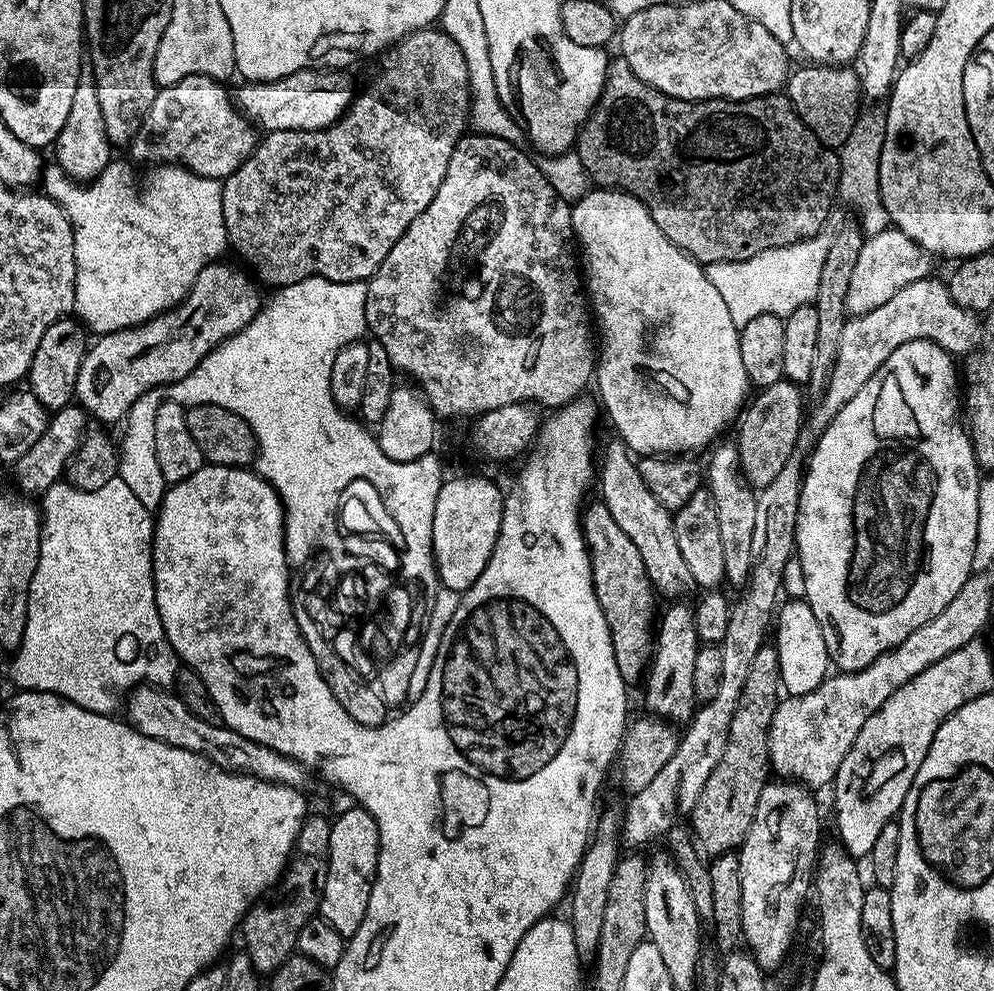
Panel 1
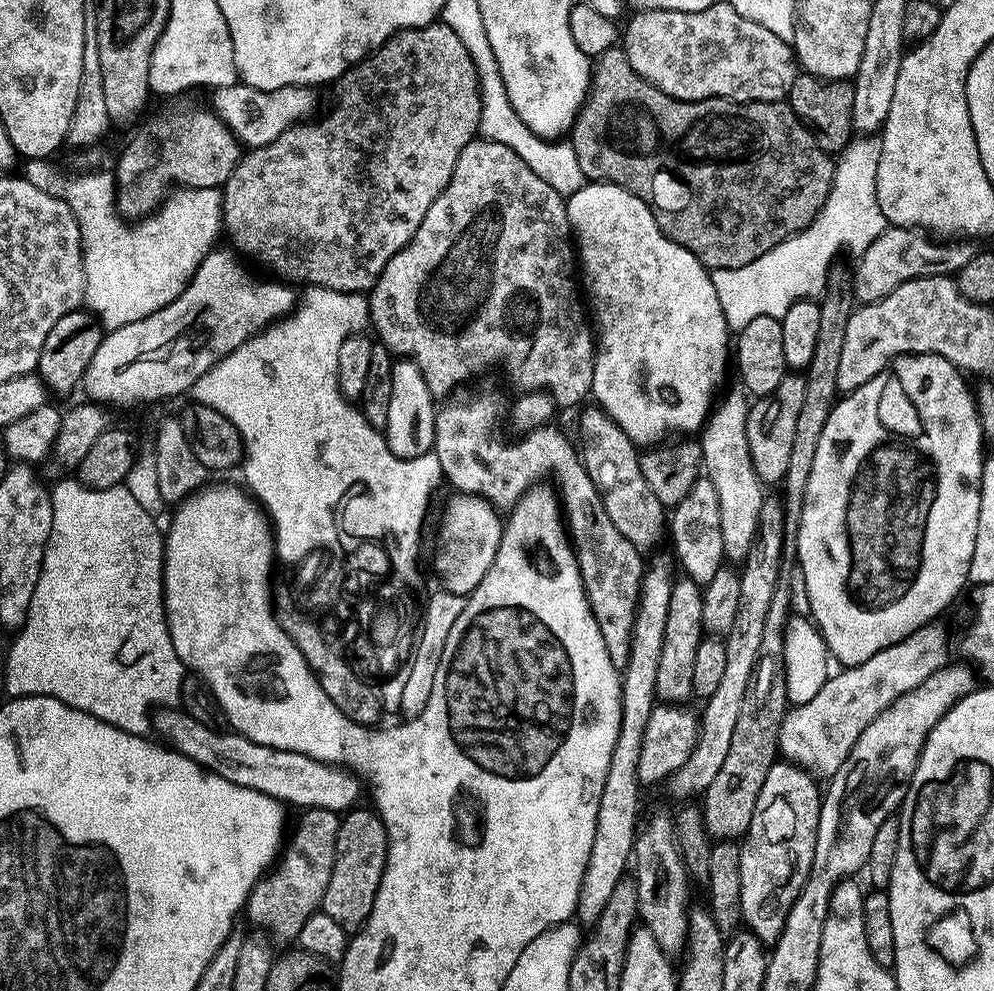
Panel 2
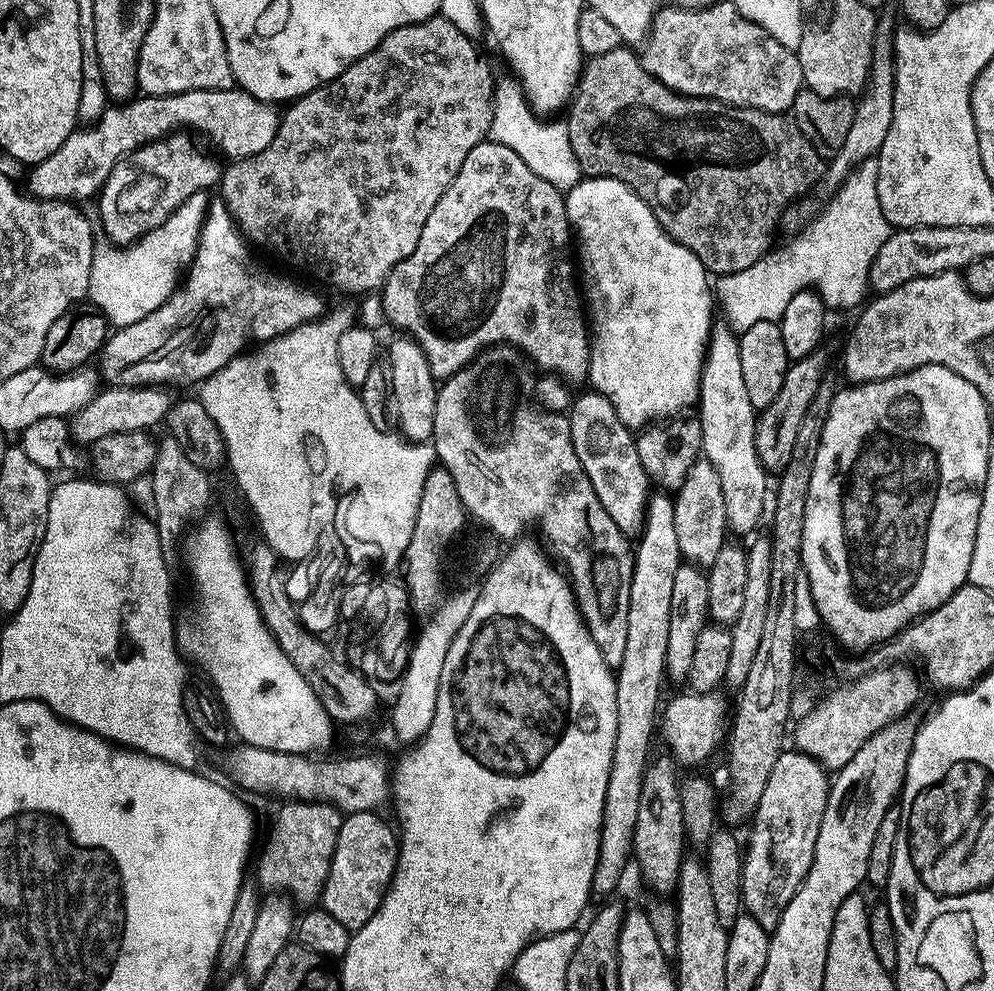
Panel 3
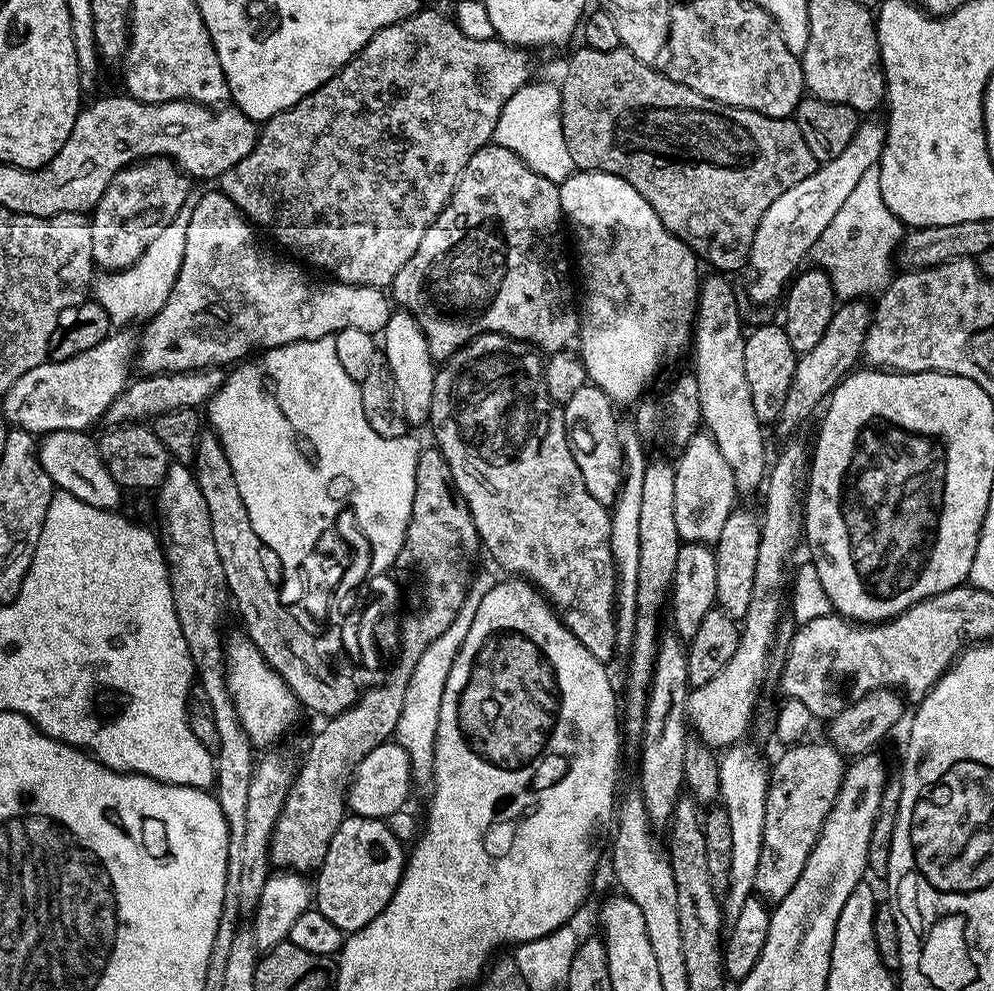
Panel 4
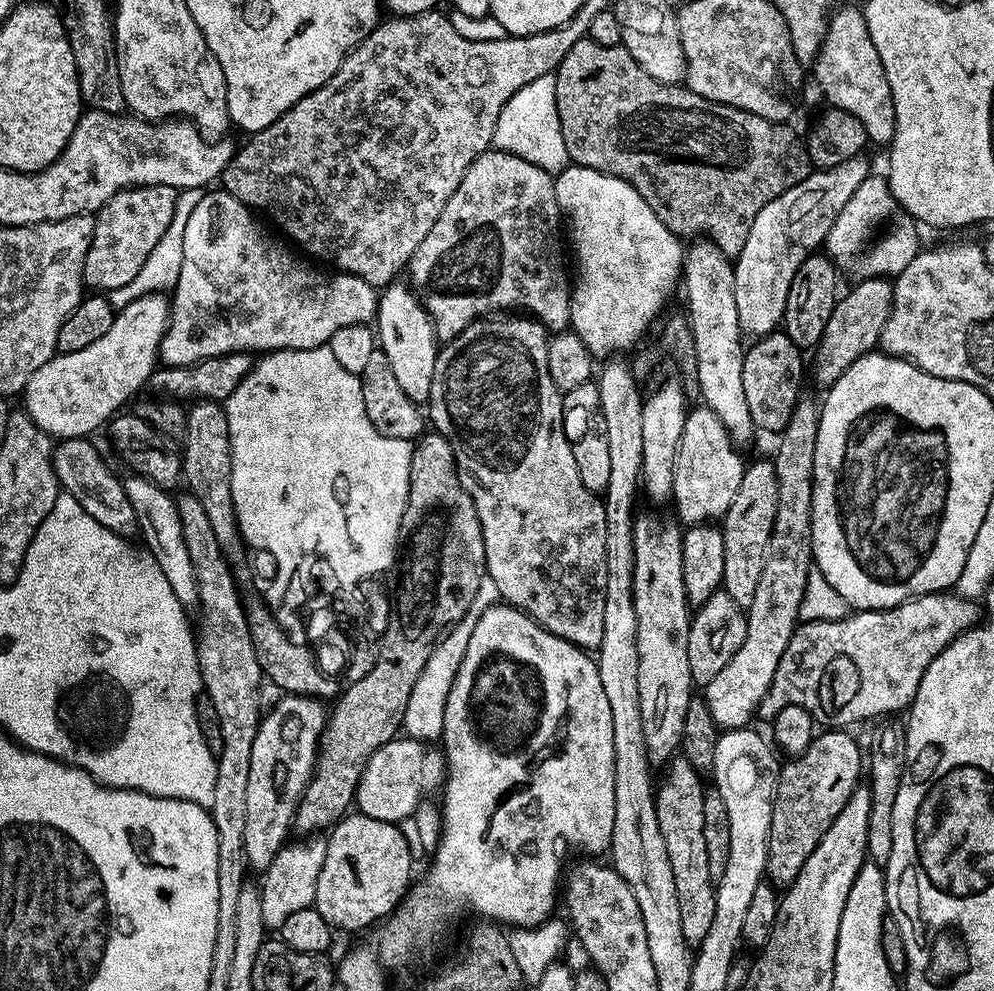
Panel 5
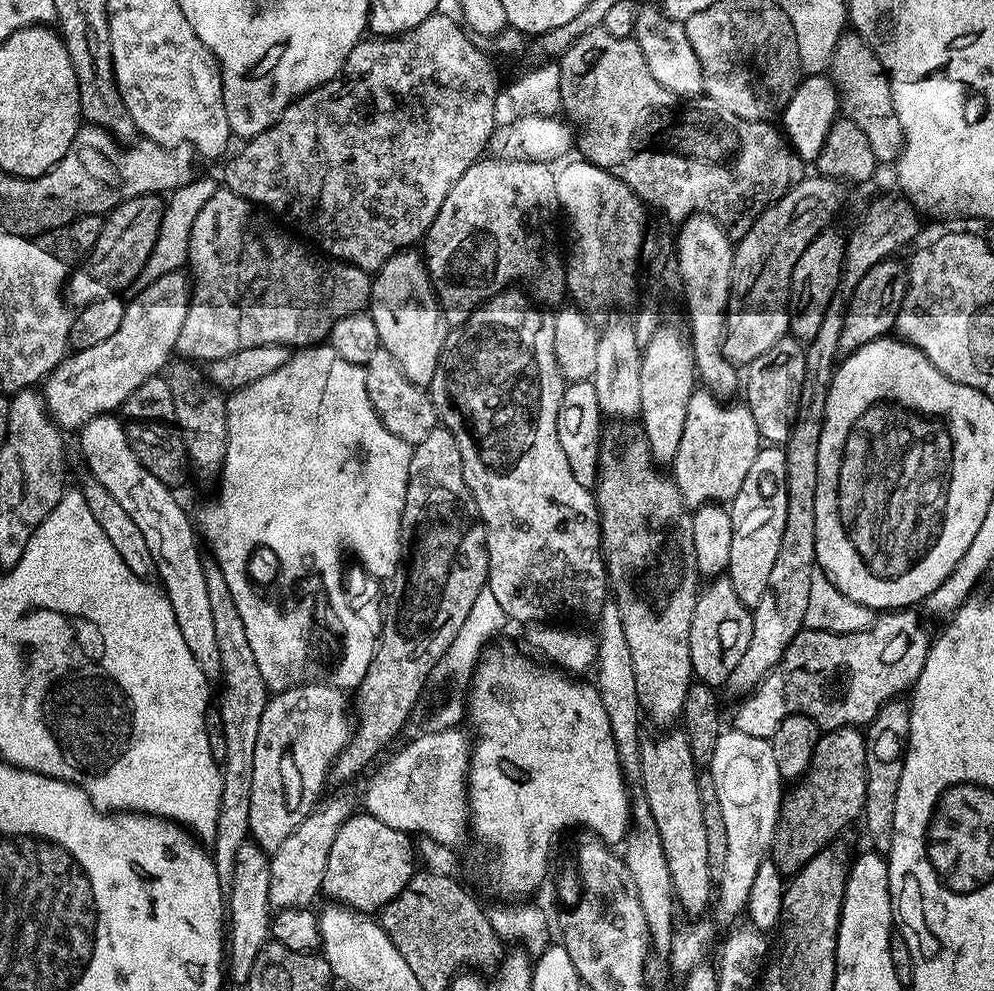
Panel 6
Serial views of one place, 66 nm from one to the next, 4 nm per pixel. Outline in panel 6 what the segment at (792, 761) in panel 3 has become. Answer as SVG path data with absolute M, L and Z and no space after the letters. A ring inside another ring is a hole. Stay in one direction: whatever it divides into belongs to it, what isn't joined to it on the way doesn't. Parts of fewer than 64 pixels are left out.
M859 727L834 728L825 731L812 748L812 761L804 775L787 789L780 805L780 821L776 824L776 836L772 839L770 858L785 874L795 874L822 849L829 847L843 828L861 819L866 802L866 742L865 733Z

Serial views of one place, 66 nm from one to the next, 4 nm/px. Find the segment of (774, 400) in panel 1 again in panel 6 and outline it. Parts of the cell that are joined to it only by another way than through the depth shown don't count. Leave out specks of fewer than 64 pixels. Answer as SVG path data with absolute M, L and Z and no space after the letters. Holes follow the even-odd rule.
M889 258L870 266L862 274L862 282L846 298L842 336L838 338L841 353L847 354L866 346L866 342L883 340L896 327L896 319L902 310L902 298L908 289L908 269L896 258Z

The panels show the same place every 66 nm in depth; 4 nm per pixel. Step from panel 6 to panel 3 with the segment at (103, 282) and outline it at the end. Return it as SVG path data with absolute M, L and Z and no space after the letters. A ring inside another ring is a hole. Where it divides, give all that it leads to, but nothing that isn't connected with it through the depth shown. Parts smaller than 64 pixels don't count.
M169 134L161 140L145 144L114 166L110 178L100 189L100 224L116 246L127 246L142 239L150 230L162 226L166 218L190 194L201 190L212 190L219 185L222 164L219 159L211 160L204 152L192 145L193 137L188 134Z

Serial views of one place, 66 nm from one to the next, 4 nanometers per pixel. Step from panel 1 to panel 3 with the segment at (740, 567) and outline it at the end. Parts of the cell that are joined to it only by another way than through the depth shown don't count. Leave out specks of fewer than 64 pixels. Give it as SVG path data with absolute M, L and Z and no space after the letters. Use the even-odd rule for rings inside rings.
M724 322L713 327L708 342L708 355L704 357L704 369L700 375L698 415L702 426L702 454L712 463L714 470L718 470L728 527L733 533L755 533L760 515L766 512L764 499L770 496L770 476L762 466L758 458L758 446L754 444L758 409L746 395L740 337Z

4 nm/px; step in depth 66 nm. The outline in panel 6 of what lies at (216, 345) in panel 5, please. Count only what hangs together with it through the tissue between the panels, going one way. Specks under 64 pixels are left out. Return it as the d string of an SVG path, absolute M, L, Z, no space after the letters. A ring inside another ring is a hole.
M220 186L217 187L215 194L210 198L210 202L206 202L206 206L202 206L202 210L198 210L198 218L194 218L194 226L190 230L190 246L188 247L188 262L187 267L190 269L191 279L194 281L192 286L192 301L190 302L190 306L186 310L186 320L182 322L182 330L178 333L178 340L176 342L176 352L179 353L181 357L187 358L192 362L207 362L210 360L217 360L218 358L226 358L226 354L234 354L238 350L246 350L246 346L266 346L267 344L283 344L287 346L289 349L296 350L301 346L316 346L321 343L327 337L328 331L334 326L334 322L338 322L338 318L346 318L350 314L354 314L355 312L363 312L365 309L369 307L371 298L372 298L372 281L373 277L369 275L369 273L364 272L361 268L356 268L352 264L342 264L339 262L333 262L331 259L324 258L321 259L321 264L315 260L314 257L311 256L310 253L307 252L306 249L303 248L305 245L301 243L299 239L291 240L290 237L287 236L289 233L285 231L283 227L277 226L271 219L263 220L262 217L259 216L261 213L258 211L257 205L250 203L246 198L242 198L238 194L234 194L230 191L229 188Z

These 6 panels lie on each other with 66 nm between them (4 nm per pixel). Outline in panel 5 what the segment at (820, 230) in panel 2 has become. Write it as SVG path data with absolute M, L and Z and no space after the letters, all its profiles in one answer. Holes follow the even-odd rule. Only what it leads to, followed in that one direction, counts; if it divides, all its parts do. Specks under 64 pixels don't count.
M868 175L862 182L862 186L858 186L858 190L854 190L854 198L850 198L850 202L846 202L846 206L842 206L842 214L838 214L834 226L830 226L830 234L826 241L827 255L841 269L848 268L860 260L860 264L865 268L868 276L885 278L900 276L902 270L906 270L906 266L910 266L910 262L914 262L917 252L922 248L919 238L916 237L917 225L911 216L901 215L900 225L889 236L882 237L869 252L864 252L860 256L860 251L863 250L864 243L871 238L876 223L886 219L892 211L897 211L897 208L896 199L892 197L887 179L883 175Z

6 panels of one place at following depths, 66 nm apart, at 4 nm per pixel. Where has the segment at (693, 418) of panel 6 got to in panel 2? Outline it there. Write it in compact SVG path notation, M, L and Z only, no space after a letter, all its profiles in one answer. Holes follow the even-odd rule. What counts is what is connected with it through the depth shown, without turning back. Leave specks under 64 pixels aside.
M697 478L686 498L670 512L670 536L675 559L684 567L683 575L701 586L708 584L725 563L722 550L722 521L718 518L718 494L707 478Z

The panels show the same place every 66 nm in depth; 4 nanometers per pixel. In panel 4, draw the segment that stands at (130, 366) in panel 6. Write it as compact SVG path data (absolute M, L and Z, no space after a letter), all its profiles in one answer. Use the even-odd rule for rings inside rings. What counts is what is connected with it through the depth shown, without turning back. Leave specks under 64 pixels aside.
M116 330L109 334L98 346L78 354L76 357L65 360L49 359L47 362L34 366L34 370L26 370L14 386L2 397L2 415L6 417L13 428L21 428L33 434L45 434L52 431L85 431L91 429L95 420L99 421L105 410L124 391L125 384L129 383L128 363L133 363L138 352L138 340L131 336L128 330Z

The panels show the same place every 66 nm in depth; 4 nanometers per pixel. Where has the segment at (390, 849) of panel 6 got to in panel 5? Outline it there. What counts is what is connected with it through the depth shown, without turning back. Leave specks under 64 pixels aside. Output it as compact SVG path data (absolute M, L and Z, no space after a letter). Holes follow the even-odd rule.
M363 814L345 815L344 819L327 833L326 862L318 873L315 908L333 929L346 928L356 932L359 928L379 925L392 915L413 883L412 850L397 825Z

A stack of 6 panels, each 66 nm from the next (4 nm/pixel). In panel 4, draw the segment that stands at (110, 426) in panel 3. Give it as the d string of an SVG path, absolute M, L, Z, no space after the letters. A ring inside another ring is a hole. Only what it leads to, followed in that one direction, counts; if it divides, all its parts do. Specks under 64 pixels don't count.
M223 367L196 368L192 372L154 372L125 384L124 391L105 410L102 420L105 425L134 424L151 421L158 414L166 414L179 408L195 408L207 405L212 395L223 386L226 372Z

